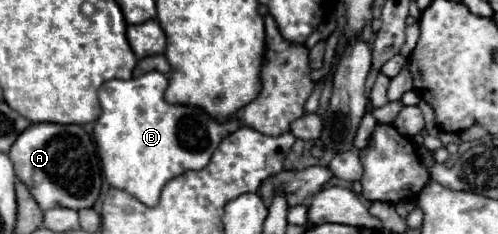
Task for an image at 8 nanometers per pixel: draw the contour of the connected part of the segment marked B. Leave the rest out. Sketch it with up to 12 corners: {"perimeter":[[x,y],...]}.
{"perimeter":[[162,72],[108,80],[94,126],[110,186],[156,206],[242,127],[168,104]]}

